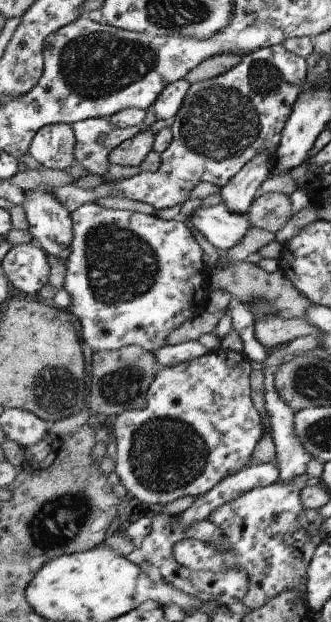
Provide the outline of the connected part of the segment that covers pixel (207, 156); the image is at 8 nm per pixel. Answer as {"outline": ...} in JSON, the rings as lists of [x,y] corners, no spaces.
{"outline":[[[283,44],[254,51],[253,54],[243,56],[237,66],[219,75],[218,78],[190,84],[181,109],[170,121],[169,127],[173,139],[171,145],[160,153],[161,166],[158,171],[143,172],[130,179],[114,182],[104,181],[95,189],[82,189],[72,184],[51,185],[48,188],[53,195],[58,196],[59,203],[64,204],[70,212],[87,203],[93,203],[101,197],[127,197],[134,201],[149,203],[155,209],[163,209],[185,203],[191,191],[201,181],[222,188],[231,181],[231,178],[237,176],[251,159],[263,153],[273,156],[277,151],[282,130],[285,129],[286,121],[294,111],[294,103],[298,101],[299,94],[305,89],[308,71],[306,58],[287,51]]]}

